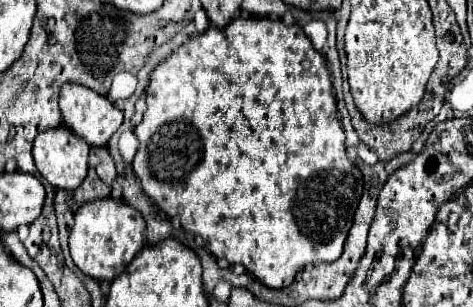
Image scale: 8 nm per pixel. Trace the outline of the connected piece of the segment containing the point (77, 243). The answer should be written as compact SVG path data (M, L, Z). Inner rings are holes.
M97 199L83 203L75 213L73 227L69 229L69 249L75 265L97 281L111 281L115 275L125 271L131 259L145 247L145 221L139 211L127 207L125 201Z

